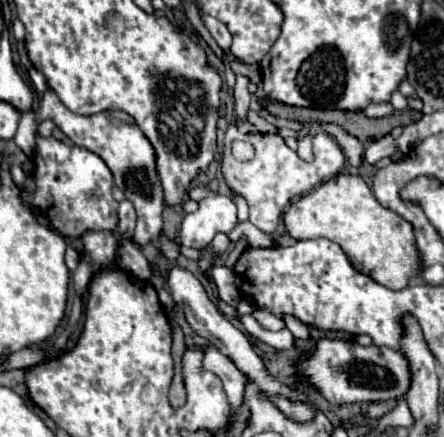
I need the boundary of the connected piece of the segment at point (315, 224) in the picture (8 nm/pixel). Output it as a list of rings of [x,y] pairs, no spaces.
[[[336,175],[324,181],[312,193],[300,197],[284,213],[284,225],[294,239],[330,239],[340,245],[354,269],[366,273],[388,289],[404,289],[410,279],[420,271],[420,257],[414,245],[414,231],[408,221],[398,217],[394,211],[382,207],[372,189],[360,175]]]

